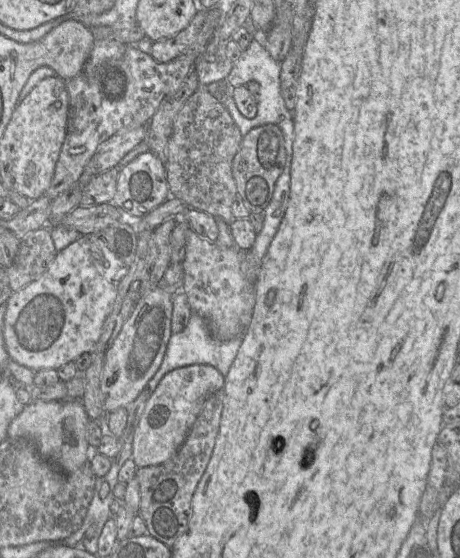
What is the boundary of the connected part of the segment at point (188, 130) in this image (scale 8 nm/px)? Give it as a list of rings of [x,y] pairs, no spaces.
[[[199,87],[179,110],[168,141],[165,168],[171,196],[182,200],[190,208],[222,218],[230,226],[236,219],[231,207],[237,195],[232,163],[242,139],[240,129],[223,104],[206,88]]]

